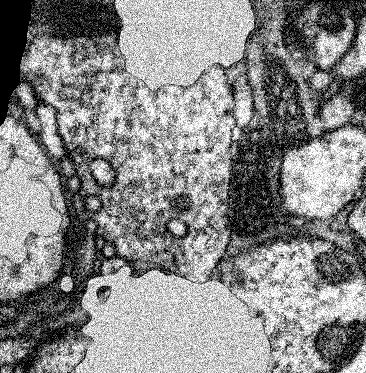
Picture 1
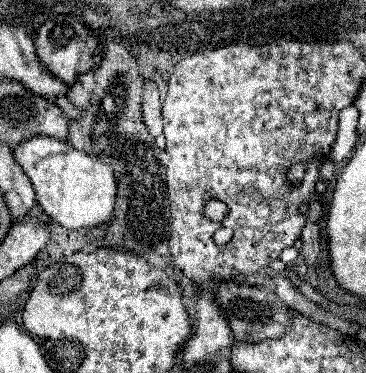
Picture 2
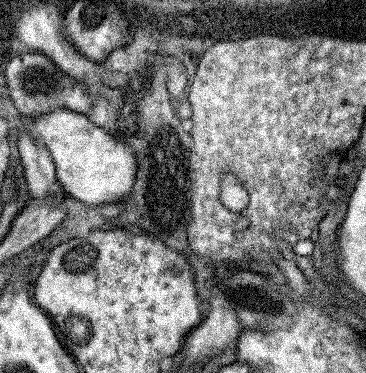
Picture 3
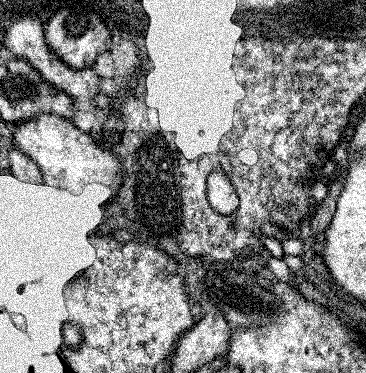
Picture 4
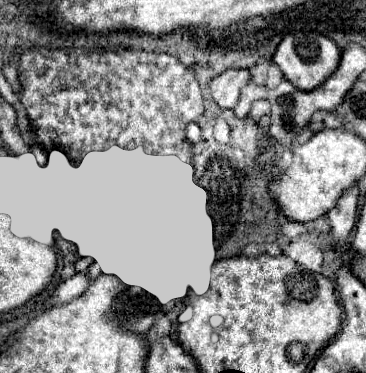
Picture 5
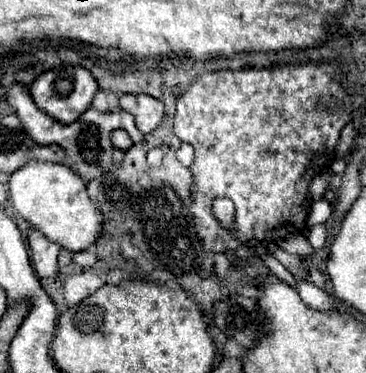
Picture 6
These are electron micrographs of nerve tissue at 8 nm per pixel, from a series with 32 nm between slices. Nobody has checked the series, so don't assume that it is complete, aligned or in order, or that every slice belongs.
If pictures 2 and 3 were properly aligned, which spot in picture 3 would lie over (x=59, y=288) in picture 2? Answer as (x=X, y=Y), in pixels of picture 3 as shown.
(x=73, y=264)

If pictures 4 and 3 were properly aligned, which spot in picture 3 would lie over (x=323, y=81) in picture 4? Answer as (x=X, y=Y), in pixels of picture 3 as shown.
(x=337, y=82)

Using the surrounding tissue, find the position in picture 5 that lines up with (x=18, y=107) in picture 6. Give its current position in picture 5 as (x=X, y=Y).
(x=355, y=72)

